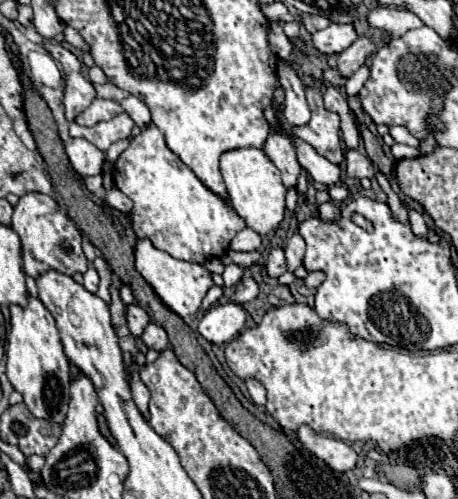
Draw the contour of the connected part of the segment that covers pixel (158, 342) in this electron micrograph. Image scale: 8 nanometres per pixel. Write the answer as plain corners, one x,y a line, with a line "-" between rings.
150,322
146,328
144,328
144,334
140,336
140,340
148,346
148,348
154,348
158,352
162,352
166,346
168,346
168,336
164,332
162,326

